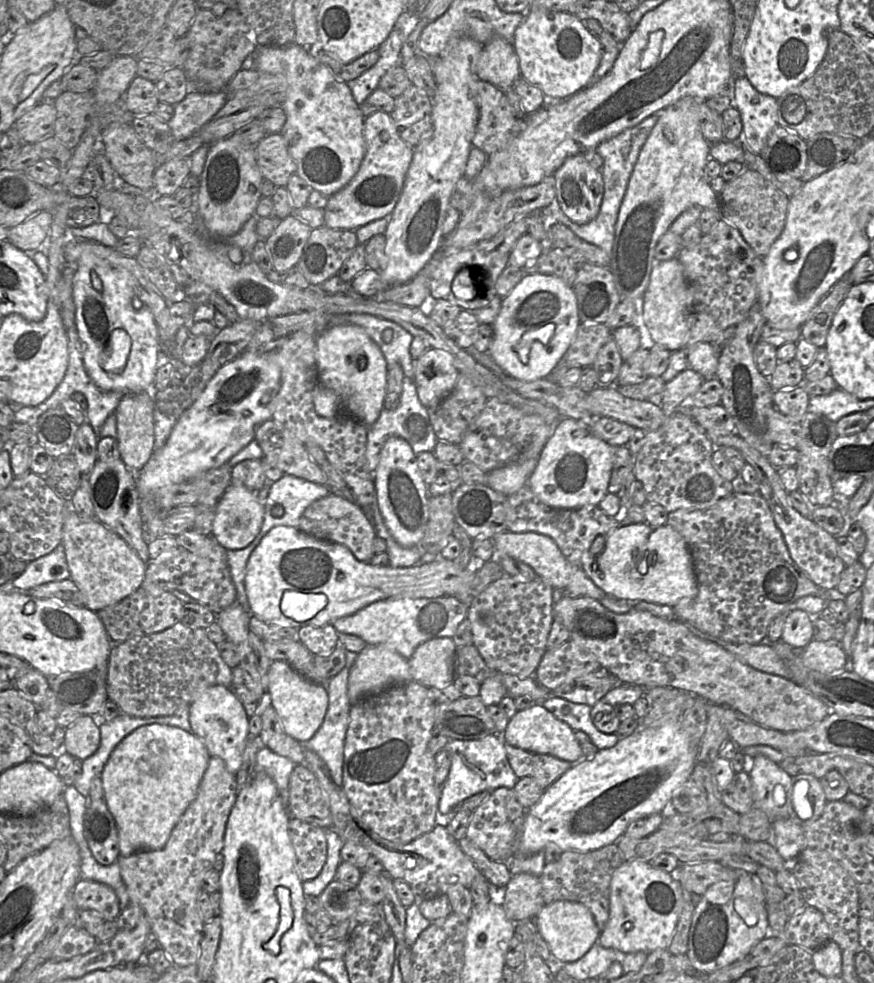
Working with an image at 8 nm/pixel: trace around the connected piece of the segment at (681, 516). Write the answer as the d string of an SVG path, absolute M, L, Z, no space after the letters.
M733 491L705 510L678 509L669 513L667 525L676 530L686 542L698 585L696 597L680 599L672 607L676 619L711 636L733 644L769 643L767 634L771 621L779 615L786 615L790 611L790 605L799 598L815 596L845 601L845 597L836 588L821 588L796 565L766 500L758 492Z

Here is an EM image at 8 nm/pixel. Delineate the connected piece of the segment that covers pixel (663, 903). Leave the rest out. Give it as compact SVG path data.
M623 861L612 875L609 919L598 943L624 954L667 949L682 908L681 887L674 874L659 870L649 862Z

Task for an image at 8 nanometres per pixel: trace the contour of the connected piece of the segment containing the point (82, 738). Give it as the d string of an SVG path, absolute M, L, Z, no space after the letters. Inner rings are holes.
M101 714L80 716L65 729L63 749L74 758L84 760L93 755L100 746L99 716Z

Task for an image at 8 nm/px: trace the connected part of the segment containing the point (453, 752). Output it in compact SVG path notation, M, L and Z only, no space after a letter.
M488 735L480 740L450 740L444 749L450 757L451 766L440 790L439 818L449 818L456 813L455 808L460 803L482 791L501 787L513 789L519 779L510 766L501 735Z

